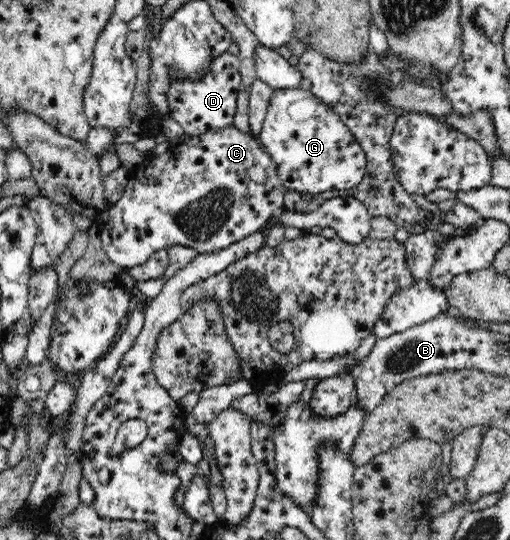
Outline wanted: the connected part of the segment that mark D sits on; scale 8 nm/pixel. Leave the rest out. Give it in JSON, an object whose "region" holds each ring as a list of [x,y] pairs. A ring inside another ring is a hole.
{"region":[[[228,51],[217,55],[211,60],[205,75],[199,79],[177,79],[168,83],[166,89],[168,115],[183,127],[184,133],[189,137],[230,126],[234,120],[241,80],[239,56]]]}

